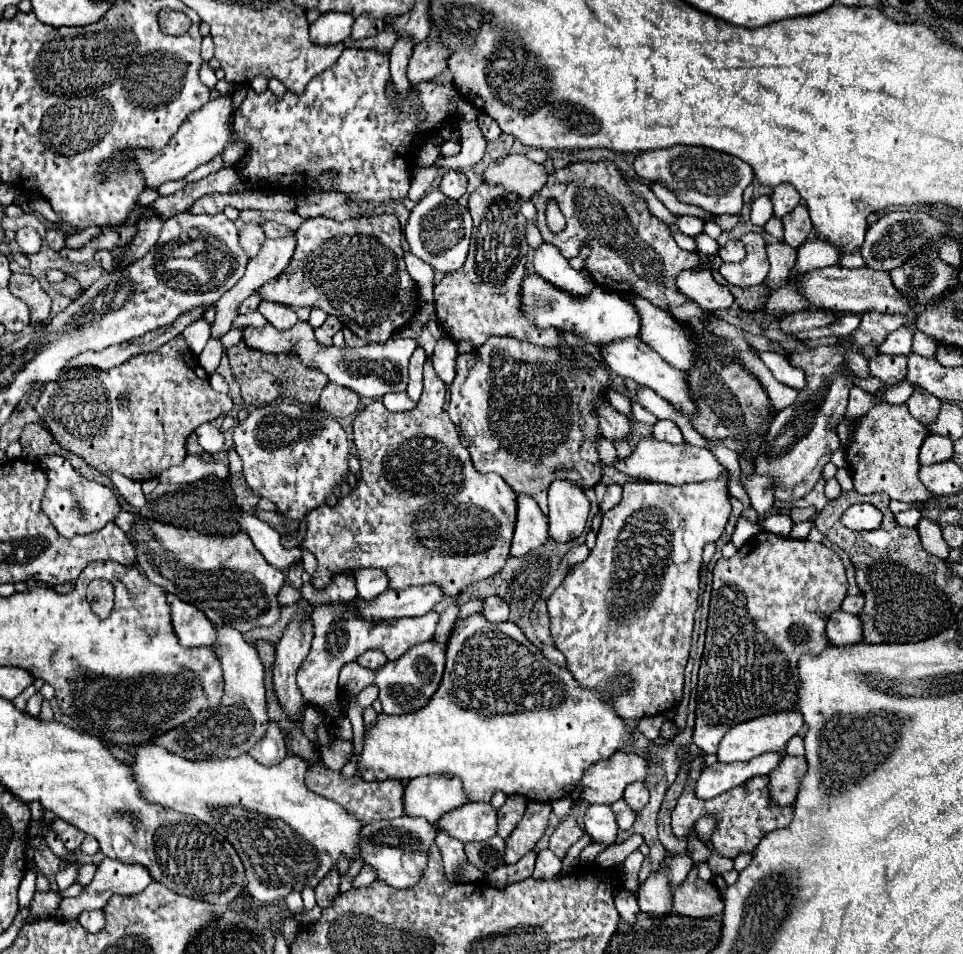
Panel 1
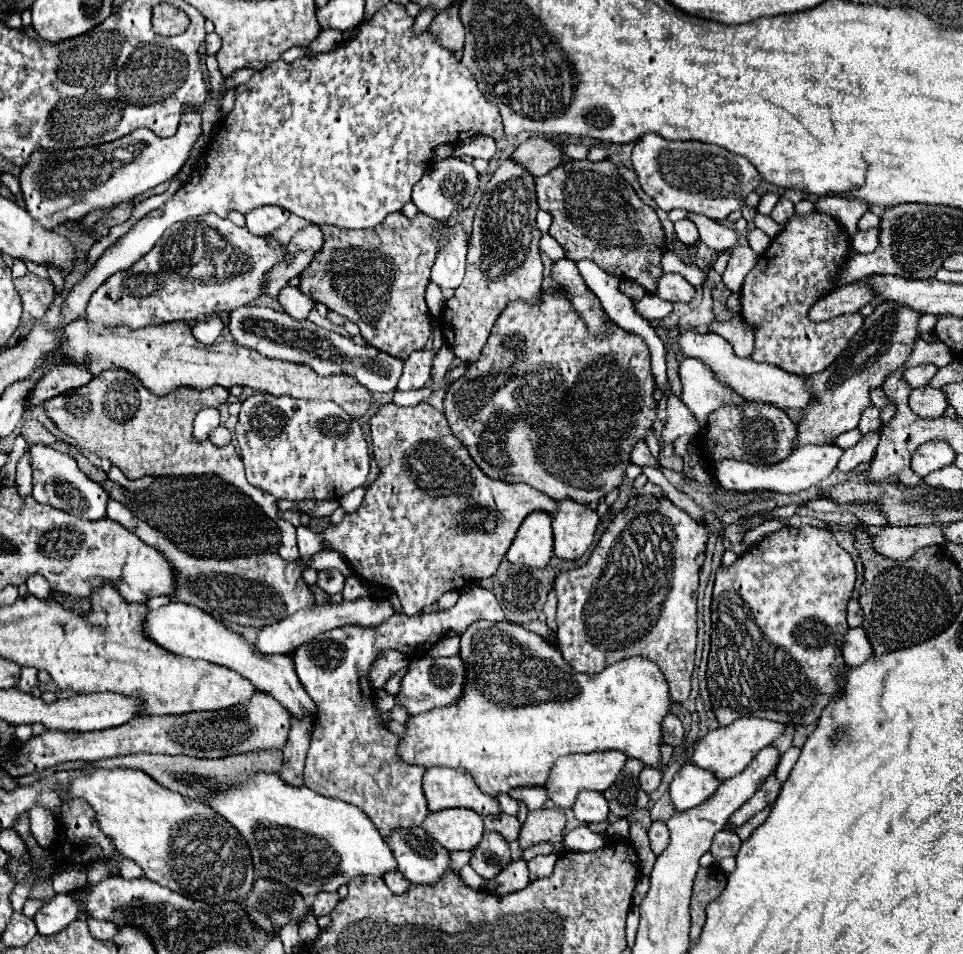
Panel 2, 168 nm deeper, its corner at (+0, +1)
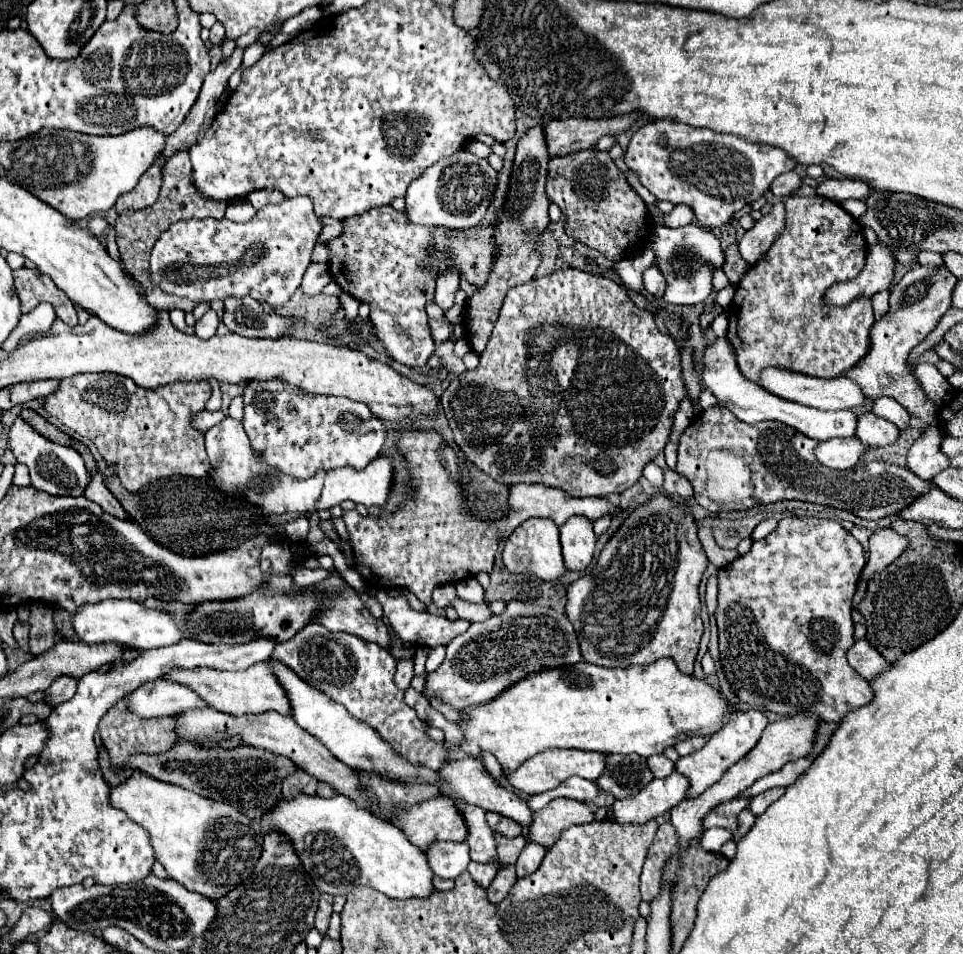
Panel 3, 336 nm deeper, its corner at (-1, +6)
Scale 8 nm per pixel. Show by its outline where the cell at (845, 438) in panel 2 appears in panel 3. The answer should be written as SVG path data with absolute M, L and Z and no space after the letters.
M716 339L712 345L708 345L708 349L706 349L704 357L702 357L702 363L704 363L702 385L708 391L712 391L718 397L718 401L722 403L722 406L732 411L744 423L778 421L778 423L794 427L800 433L804 433L804 435L808 435L812 439L818 439L818 441L856 435L858 415L854 411L820 411L820 409L810 409L806 405L780 399L780 397L764 391L762 387L754 385L754 383L746 383L746 379L742 379L738 367L734 367L734 351L730 351L730 345L726 343L726 339Z

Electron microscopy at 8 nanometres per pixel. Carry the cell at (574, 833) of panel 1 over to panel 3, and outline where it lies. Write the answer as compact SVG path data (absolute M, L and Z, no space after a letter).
M496 835L498 839L498 855L500 855L500 861L504 865L514 865L522 847L526 845L526 837L514 837L514 839L502 839L500 835Z

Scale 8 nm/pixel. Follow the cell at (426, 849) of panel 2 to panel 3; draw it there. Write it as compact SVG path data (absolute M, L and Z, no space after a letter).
M436 841L430 849L426 849L430 857L430 867L434 875L442 879L456 879L460 873L466 871L470 863L466 843L450 843L450 841Z

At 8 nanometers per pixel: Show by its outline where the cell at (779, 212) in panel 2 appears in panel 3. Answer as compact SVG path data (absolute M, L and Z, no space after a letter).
M774 203L774 209L770 215L764 215L756 225L744 233L744 237L738 243L740 255L748 265L754 265L760 261L766 251L772 247L774 239L778 239L784 231L784 203Z

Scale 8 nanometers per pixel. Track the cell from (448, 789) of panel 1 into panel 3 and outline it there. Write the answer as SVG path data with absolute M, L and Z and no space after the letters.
M466 757L460 761L450 761L440 771L442 771L442 779L446 779L446 791L454 791L454 795L462 795L462 799L466 799L466 803L474 803L474 805L482 807L484 811L500 813L500 815L516 821L522 827L532 825L532 811L530 811L526 799L522 799L514 791L502 787L500 783L496 783L496 779L486 771L482 759Z

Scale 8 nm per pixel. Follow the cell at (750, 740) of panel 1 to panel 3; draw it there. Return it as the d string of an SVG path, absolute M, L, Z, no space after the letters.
M736 711L734 715L728 715L728 721L722 727L722 731L714 733L700 751L696 751L692 755L686 755L686 757L680 757L676 761L676 771L680 775L688 777L688 781L690 781L686 797L688 799L698 797L710 785L714 785L726 769L730 769L734 763L738 763L758 743L758 739L760 739L762 731L766 729L766 725L768 725L768 719L762 711Z

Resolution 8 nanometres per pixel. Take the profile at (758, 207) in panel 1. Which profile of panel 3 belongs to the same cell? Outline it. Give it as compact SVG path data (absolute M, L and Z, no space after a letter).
M790 171L790 173L784 173L780 175L778 179L774 179L770 191L776 195L776 197L788 197L788 195L794 195L800 187L802 187L802 179L798 177L798 173Z

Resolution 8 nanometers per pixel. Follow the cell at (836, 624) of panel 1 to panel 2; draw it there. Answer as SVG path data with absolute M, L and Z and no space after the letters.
M849 628L843 636L843 660L847 666L863 664L873 654L863 628Z

